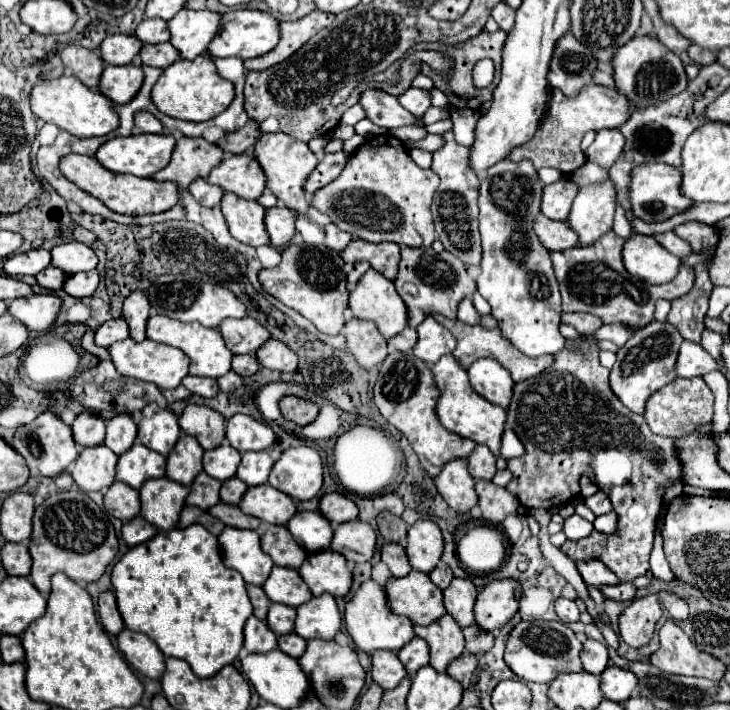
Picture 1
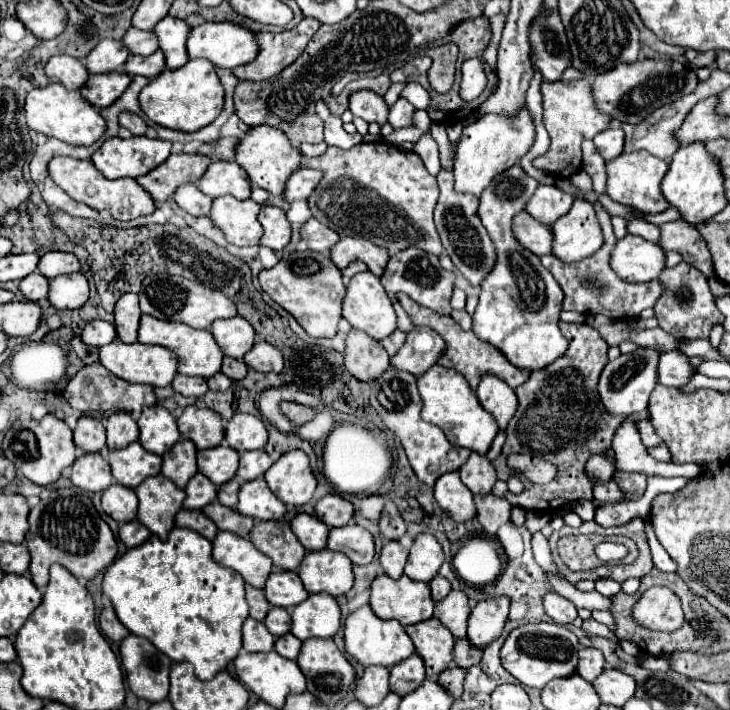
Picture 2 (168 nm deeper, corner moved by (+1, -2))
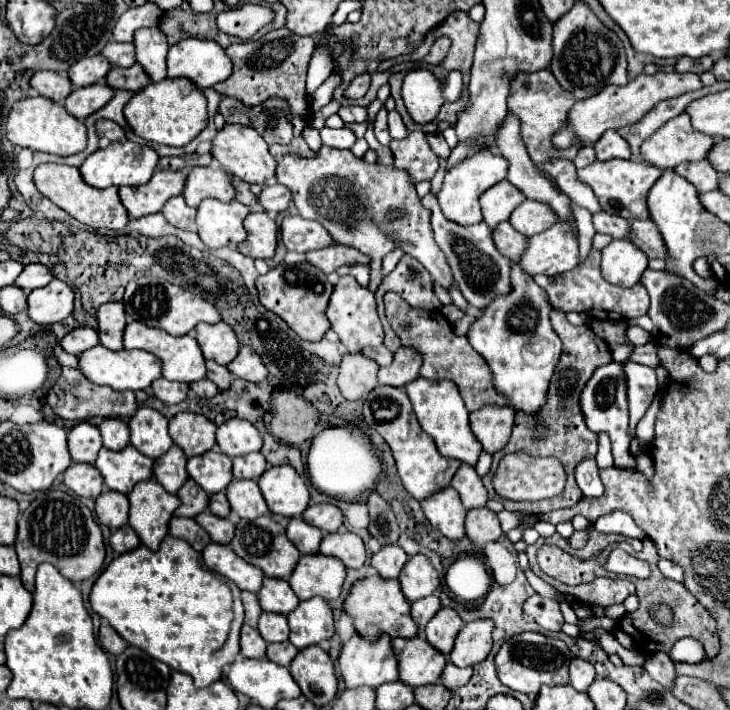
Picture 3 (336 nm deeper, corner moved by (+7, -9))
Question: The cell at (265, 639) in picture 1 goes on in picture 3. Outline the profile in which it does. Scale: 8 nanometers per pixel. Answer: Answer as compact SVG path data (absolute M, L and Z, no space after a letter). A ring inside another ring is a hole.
M243 625L241 627L241 655L251 657L251 659L263 659L265 657L265 647L267 643L259 635L257 629Z

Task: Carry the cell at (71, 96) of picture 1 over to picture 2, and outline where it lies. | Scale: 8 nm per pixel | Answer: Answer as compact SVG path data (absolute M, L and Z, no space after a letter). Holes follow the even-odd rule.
M47 84L45 88L31 90L25 102L25 120L29 130L57 138L71 146L91 146L105 132L105 120L99 110L85 102L77 90L67 90L63 84Z

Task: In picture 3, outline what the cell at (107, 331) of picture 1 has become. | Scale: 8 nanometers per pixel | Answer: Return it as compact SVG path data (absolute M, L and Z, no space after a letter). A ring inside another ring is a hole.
M79 327L79 329L73 329L69 331L63 339L61 339L61 347L67 351L67 353L73 353L73 355L79 355L91 347L95 347L99 343L99 333L91 327Z

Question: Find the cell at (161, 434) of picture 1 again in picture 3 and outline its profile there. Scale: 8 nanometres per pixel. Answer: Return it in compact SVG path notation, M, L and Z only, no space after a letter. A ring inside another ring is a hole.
M139 407L133 419L131 443L135 441L135 449L151 459L161 457L171 445L171 437L167 431L167 419L149 407Z

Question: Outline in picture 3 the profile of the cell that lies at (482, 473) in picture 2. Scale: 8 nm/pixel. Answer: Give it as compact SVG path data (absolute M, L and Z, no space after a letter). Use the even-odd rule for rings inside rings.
M461 465L451 481L451 487L457 489L457 493L461 495L461 501L467 509L475 509L475 507L483 507L487 503L487 489L481 483L481 477L477 475L477 471L471 465Z

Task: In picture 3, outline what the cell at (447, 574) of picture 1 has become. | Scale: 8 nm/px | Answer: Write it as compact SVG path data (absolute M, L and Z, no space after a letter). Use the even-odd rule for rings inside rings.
M429 595L425 599L419 599L419 601L411 603L411 615L419 623L421 631L427 625L427 621L439 611L439 607L441 607L441 599L437 595Z

